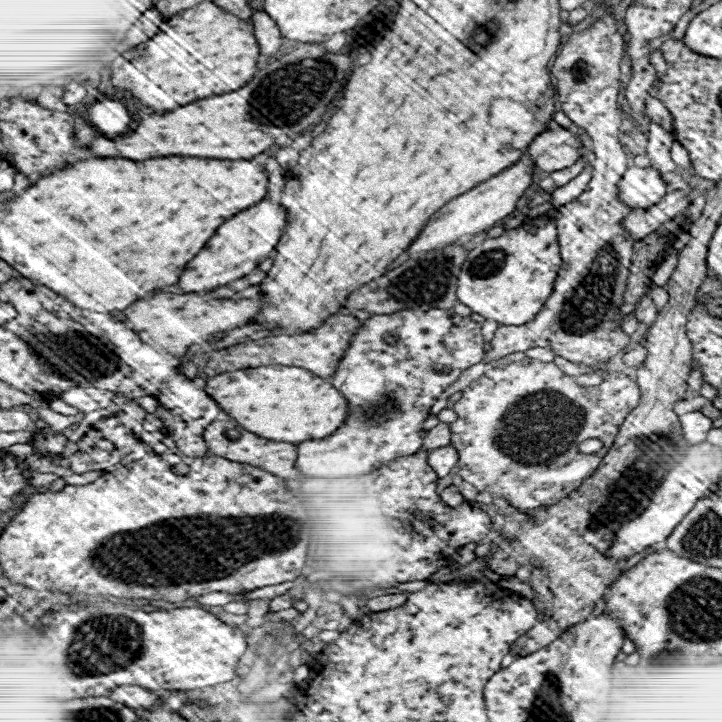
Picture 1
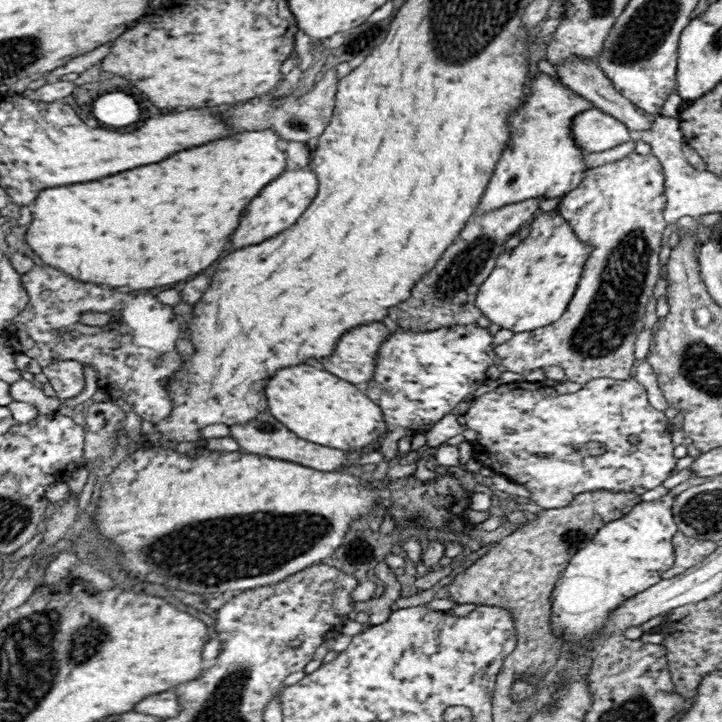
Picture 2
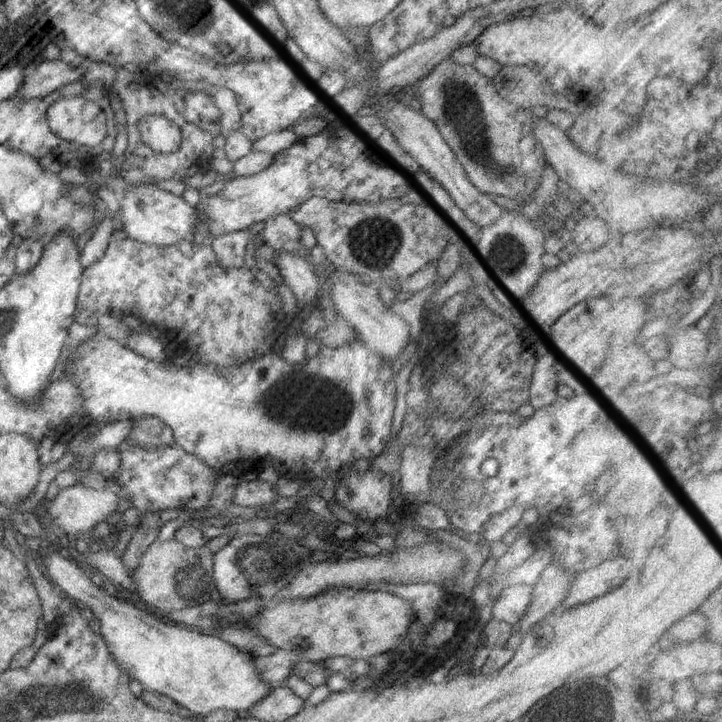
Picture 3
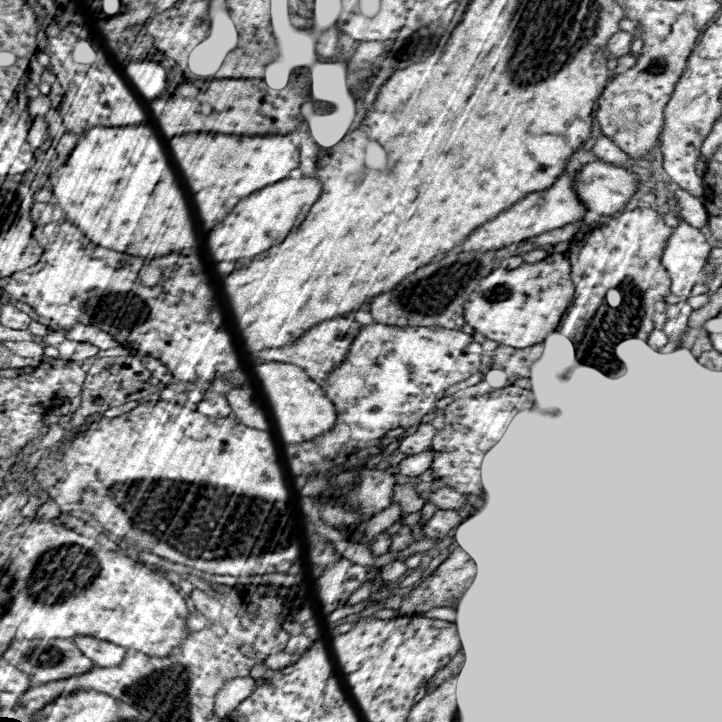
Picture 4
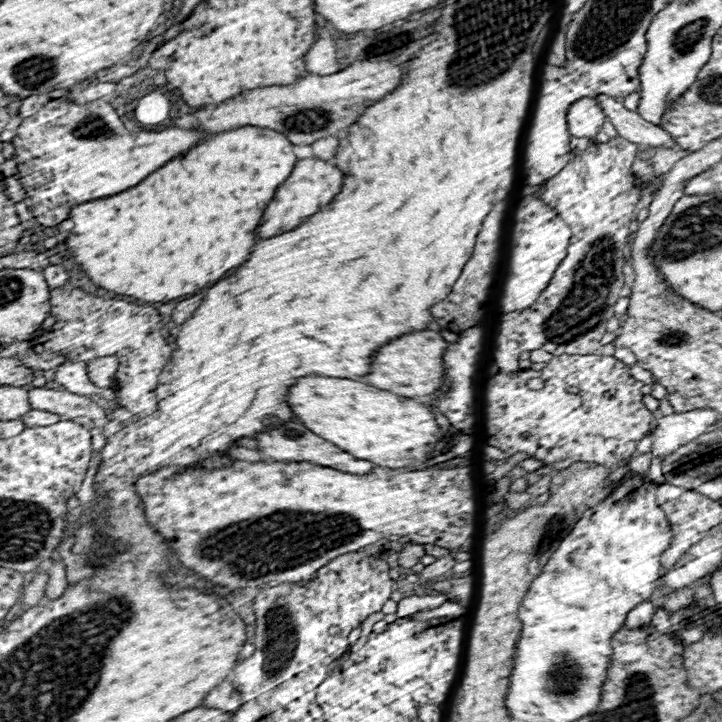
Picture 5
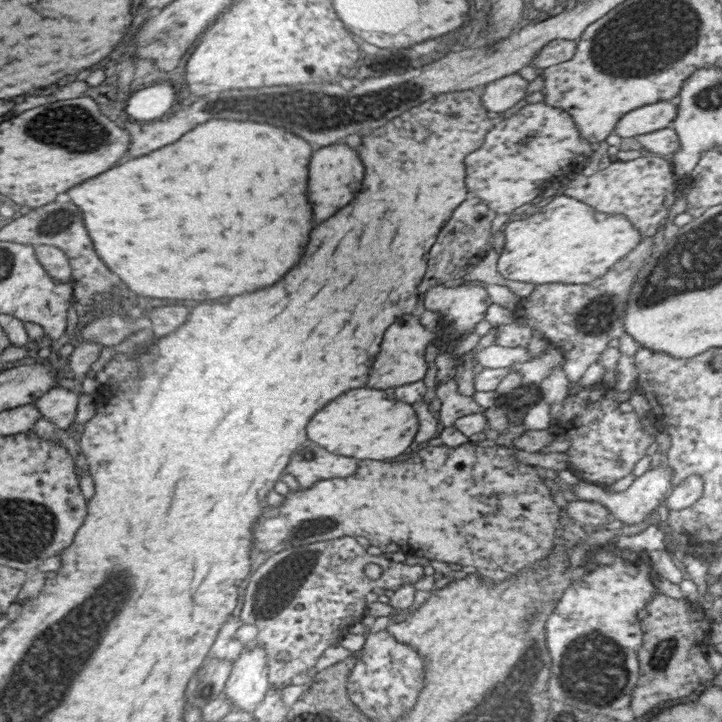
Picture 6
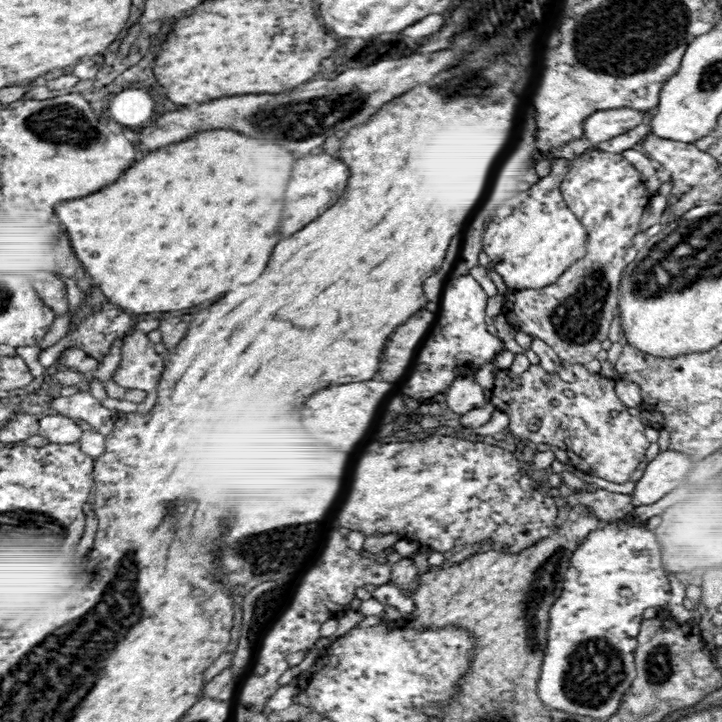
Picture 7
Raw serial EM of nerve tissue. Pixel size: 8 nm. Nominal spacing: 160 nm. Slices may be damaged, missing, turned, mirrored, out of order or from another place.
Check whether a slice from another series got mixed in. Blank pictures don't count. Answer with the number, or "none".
3

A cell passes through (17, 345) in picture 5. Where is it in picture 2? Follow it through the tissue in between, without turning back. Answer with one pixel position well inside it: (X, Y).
(0, 361)

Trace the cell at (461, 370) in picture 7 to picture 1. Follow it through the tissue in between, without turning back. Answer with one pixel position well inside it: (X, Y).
(400, 363)

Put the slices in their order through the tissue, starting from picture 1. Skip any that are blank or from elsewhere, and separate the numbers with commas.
1, 4, 2, 5, 7, 6

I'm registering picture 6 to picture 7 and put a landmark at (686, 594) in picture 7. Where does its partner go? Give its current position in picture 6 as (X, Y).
(682, 597)

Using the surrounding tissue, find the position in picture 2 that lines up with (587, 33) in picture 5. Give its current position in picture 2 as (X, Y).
(615, 42)

